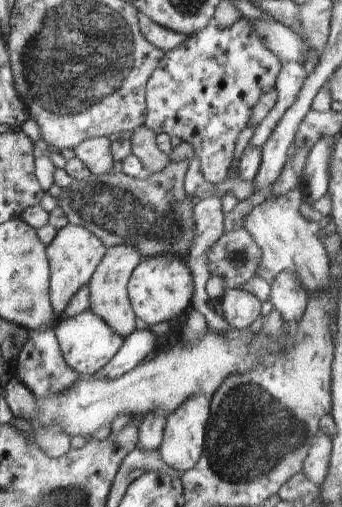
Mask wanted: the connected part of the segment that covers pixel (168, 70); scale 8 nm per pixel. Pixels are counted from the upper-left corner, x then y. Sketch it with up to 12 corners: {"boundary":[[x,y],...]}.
{"boundary":[[241,17],[166,52],[150,130],[194,148],[211,184],[283,66]]}

